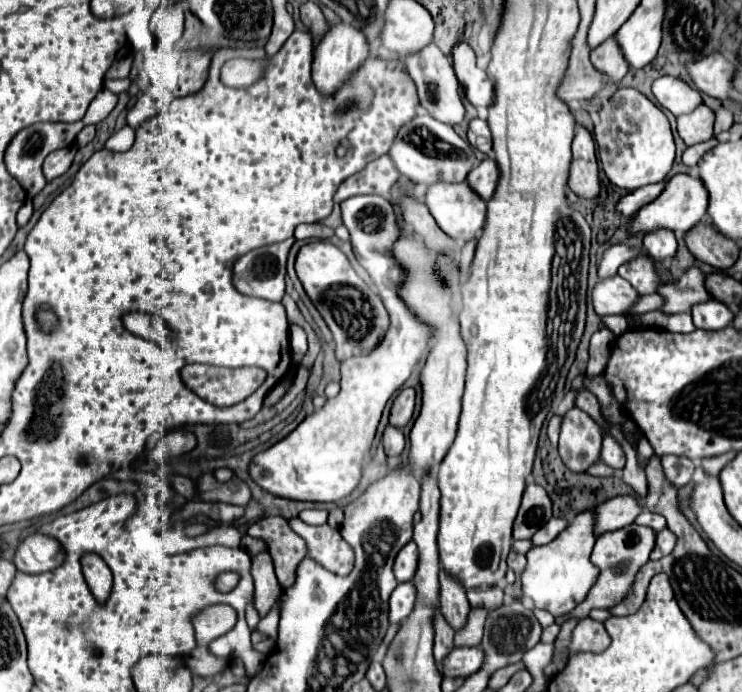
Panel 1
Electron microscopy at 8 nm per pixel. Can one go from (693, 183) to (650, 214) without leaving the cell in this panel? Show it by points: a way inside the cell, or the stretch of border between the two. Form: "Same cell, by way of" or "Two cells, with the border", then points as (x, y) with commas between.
Same cell, by way of (680, 194)

